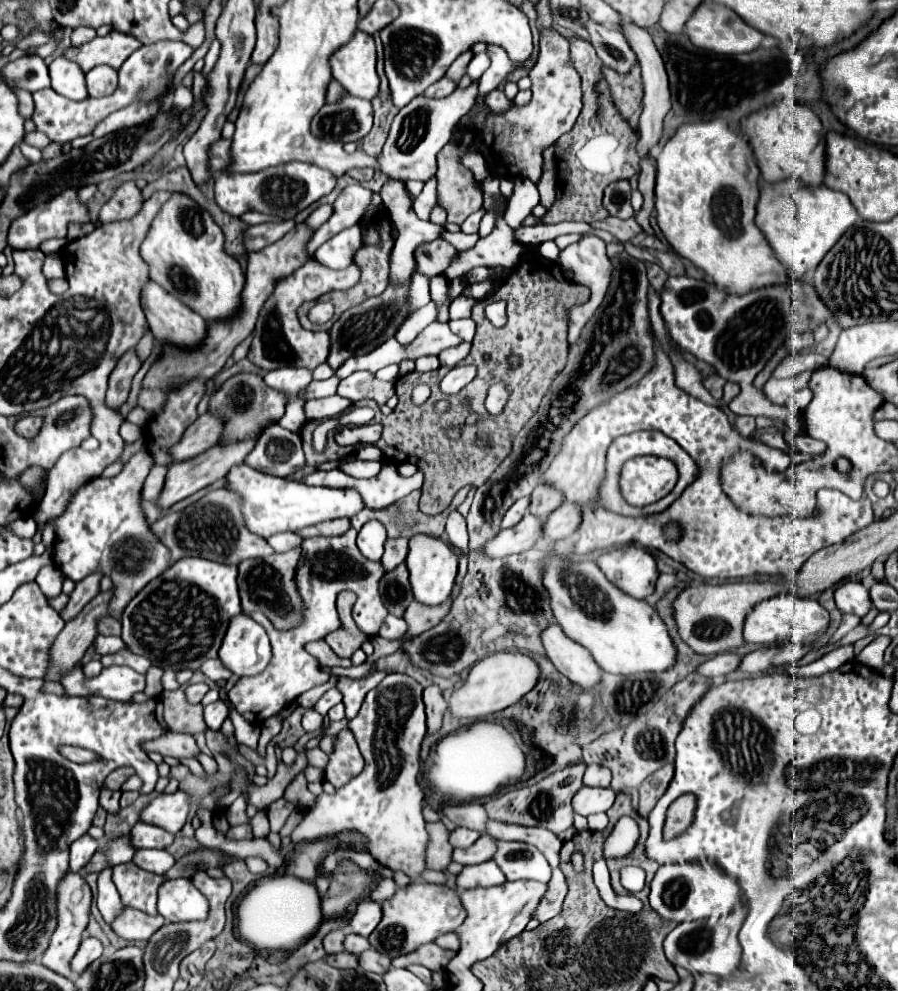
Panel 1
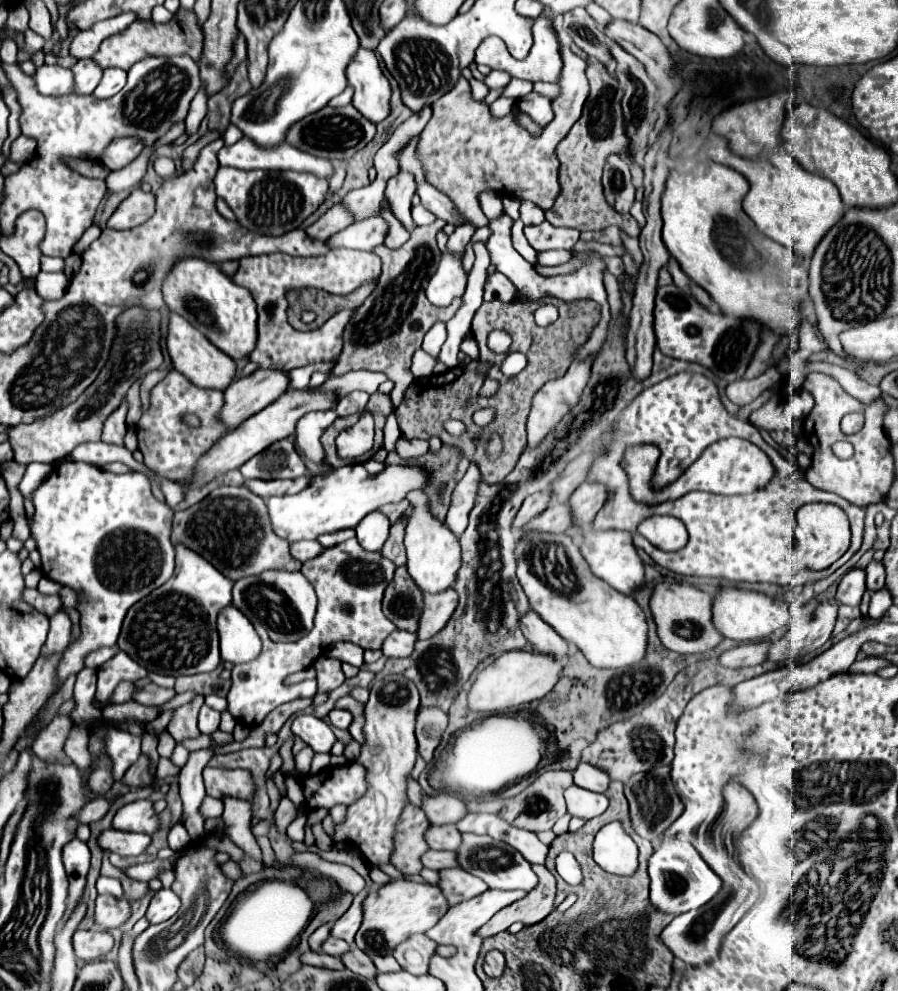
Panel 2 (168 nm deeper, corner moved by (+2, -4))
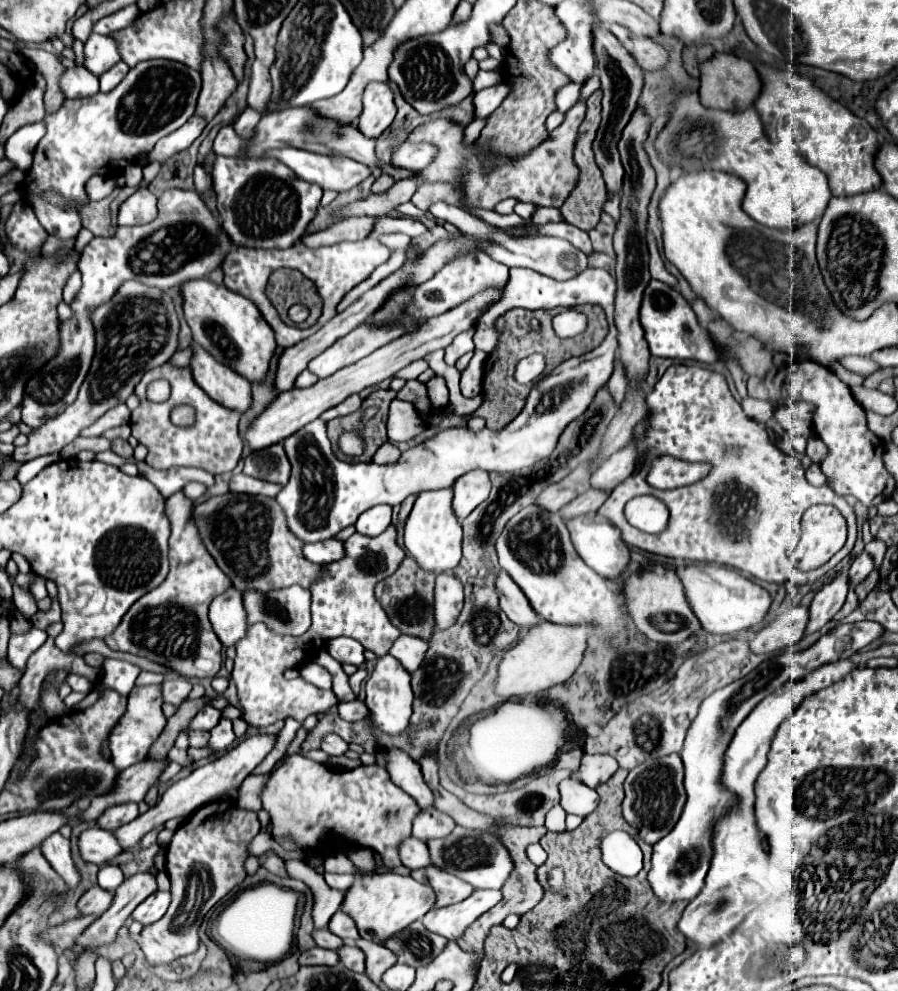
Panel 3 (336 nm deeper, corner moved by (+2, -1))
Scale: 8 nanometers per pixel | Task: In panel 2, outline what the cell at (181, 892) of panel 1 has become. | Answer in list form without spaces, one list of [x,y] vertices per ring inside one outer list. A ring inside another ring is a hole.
[[[159,889],[147,909],[147,919],[151,923],[163,923],[181,909],[181,899],[171,889]]]

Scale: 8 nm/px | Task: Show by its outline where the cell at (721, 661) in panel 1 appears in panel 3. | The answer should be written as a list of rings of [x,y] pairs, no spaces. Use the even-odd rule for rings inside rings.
[[[795,604],[787,608],[783,614],[779,614],[775,622],[767,624],[755,634],[755,638],[751,640],[751,650],[761,654],[761,652],[783,650],[795,644],[797,640],[803,638],[807,622],[809,622],[809,608]]]

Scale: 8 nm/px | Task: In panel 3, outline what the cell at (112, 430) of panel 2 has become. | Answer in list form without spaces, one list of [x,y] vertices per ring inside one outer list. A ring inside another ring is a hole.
[[[115,438],[115,440],[113,440],[113,452],[117,452],[117,454],[123,456],[123,458],[133,458],[133,448],[131,448],[129,442],[123,440],[123,438]]]

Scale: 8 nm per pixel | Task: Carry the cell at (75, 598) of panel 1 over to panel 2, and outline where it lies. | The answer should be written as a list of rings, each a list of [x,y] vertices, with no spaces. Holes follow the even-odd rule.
[[[59,609],[51,617],[51,629],[49,629],[49,637],[43,645],[43,653],[63,651],[71,643],[71,629],[73,629],[73,623],[71,623],[67,611]]]

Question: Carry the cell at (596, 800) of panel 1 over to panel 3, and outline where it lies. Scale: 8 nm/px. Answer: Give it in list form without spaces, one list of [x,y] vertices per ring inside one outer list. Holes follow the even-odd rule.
[[[571,776],[559,784],[561,792],[561,806],[567,814],[577,814],[577,816],[587,816],[591,814],[597,804],[599,804],[599,794],[585,786],[579,778]]]

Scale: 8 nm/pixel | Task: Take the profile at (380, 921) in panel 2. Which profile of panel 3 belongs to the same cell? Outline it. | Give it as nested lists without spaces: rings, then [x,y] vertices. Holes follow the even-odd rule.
[[[373,872],[371,876],[355,876],[355,882],[345,890],[345,898],[339,910],[349,914],[361,938],[383,944],[393,934],[407,928],[411,922],[425,916],[435,904],[435,892],[431,886],[425,886],[411,876],[399,876],[393,872]]]

